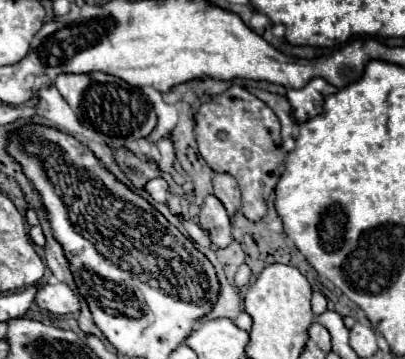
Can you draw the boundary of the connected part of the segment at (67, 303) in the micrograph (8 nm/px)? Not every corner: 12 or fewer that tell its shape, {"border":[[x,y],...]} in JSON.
{"border":[[67,283],[45,285],[35,295],[41,309],[77,313],[79,297]]}

